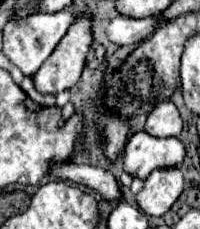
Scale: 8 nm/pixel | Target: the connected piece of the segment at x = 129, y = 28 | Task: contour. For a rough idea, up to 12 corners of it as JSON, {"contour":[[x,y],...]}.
{"contour":[[114,18],[106,36],[112,44],[138,44],[156,28],[156,18]]}

